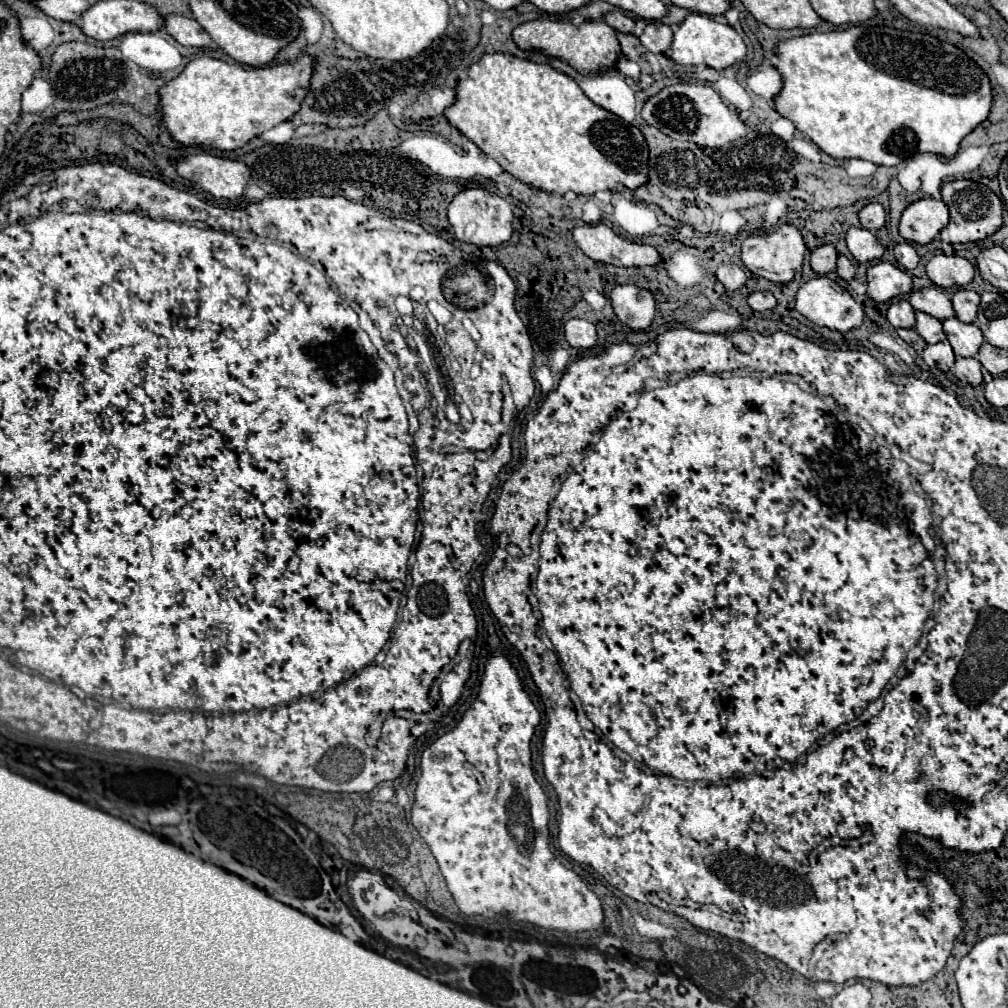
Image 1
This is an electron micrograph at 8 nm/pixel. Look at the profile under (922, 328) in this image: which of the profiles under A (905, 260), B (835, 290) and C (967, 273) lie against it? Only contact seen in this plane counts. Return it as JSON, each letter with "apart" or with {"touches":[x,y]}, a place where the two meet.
{"A":"apart","B":"apart","C":"apart"}

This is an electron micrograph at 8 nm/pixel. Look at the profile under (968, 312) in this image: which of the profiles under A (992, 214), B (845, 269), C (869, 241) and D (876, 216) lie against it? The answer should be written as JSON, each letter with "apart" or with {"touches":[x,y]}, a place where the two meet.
{"A":"apart","B":"apart","C":"apart","D":"apart"}

